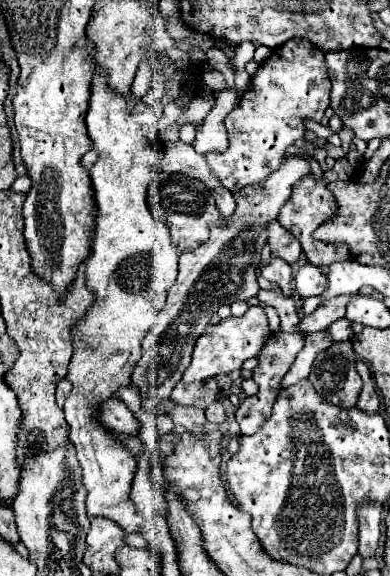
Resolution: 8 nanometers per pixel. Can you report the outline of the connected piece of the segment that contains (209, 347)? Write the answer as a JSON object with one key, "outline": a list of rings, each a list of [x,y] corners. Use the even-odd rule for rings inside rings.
{"outline":[[[250,306],[242,318],[227,318],[222,320],[221,324],[209,325],[204,330],[204,334],[196,340],[196,346],[192,352],[192,364],[186,368],[182,382],[192,384],[196,382],[196,378],[214,378],[220,372],[240,370],[244,360],[260,354],[266,334],[270,334],[268,318],[260,306]]]}

